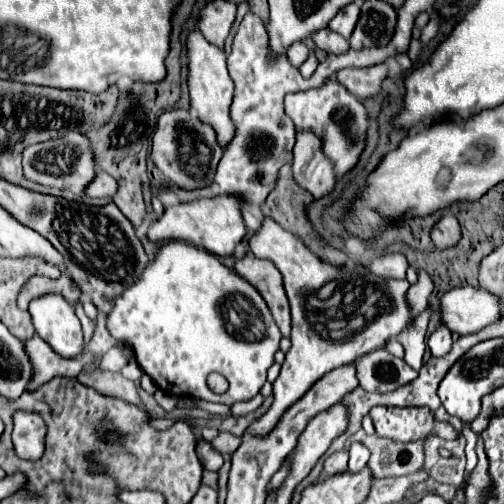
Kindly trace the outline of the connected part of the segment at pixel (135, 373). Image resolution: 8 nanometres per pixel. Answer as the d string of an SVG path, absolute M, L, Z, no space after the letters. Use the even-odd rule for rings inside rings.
M130 358L130 362L128 362L128 366L124 366L124 368L122 368L122 374L124 374L126 378L130 378L130 380L134 380L134 382L138 382L138 380L140 380L140 376L142 376L142 370L140 370L140 366L138 366L138 362L136 362L134 358Z

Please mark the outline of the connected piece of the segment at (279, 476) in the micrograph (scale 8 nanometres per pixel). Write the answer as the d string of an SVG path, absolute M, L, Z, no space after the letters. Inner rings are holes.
M286 458L286 460L282 462L280 470L278 470L278 472L272 476L272 480L270 480L270 486L272 486L272 490L274 490L274 492L276 492L276 488L282 488L282 484L284 484L284 480L286 480L288 472L290 472L290 460Z

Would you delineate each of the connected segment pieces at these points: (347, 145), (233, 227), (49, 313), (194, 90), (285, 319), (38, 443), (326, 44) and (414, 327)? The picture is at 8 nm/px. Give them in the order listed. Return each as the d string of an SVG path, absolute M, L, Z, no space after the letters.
M326 80L324 86L312 88L308 92L286 94L284 110L296 124L296 130L318 132L324 144L324 152L328 152L328 158L332 158L336 164L336 176L342 176L342 172L348 172L358 162L358 156L364 150L368 128L366 110L360 100L352 96L338 80Z
M216 196L216 198L202 198L186 204L170 204L166 206L160 220L152 222L146 236L150 242L162 240L194 240L194 246L208 250L216 256L232 256L236 244L244 238L246 226L240 214L242 202L236 196Z
M44 296L34 300L30 306L32 324L36 334L50 344L50 348L62 358L76 358L82 344L82 328L80 320L74 314L74 308L62 296Z
M196 30L188 36L188 68L190 68L188 90L190 90L192 108L196 108L200 122L210 124L214 128L218 144L222 148L226 148L232 142L234 132L236 132L236 124L230 118L230 104L234 98L234 82L226 70L226 54L220 48L208 44L204 40L204 36Z
M238 256L236 258L236 272L248 280L266 300L272 316L280 328L280 332L288 338L290 336L290 304L282 286L282 276L274 268L270 260L258 260L254 256Z
M14 412L14 448L22 460L40 460L46 450L48 426L40 412Z
M322 28L320 32L312 34L312 40L314 40L314 44L316 44L320 50L324 50L324 52L328 52L328 54L344 54L344 52L350 50L348 40L346 40L344 36L340 36L340 34L328 30L328 28Z
M426 307L422 314L418 314L412 324L408 326L408 330L400 332L398 336L394 336L402 346L404 346L404 360L414 368L418 370L422 366L422 356L424 356L424 344L426 338L426 328L428 328L428 322L430 322L431 308Z

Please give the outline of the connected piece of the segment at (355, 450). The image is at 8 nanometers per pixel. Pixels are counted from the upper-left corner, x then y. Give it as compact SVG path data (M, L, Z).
M352 444L350 446L350 462L348 462L348 470L350 472L358 472L360 468L364 470L364 466L368 464L370 458L370 450L364 444Z

